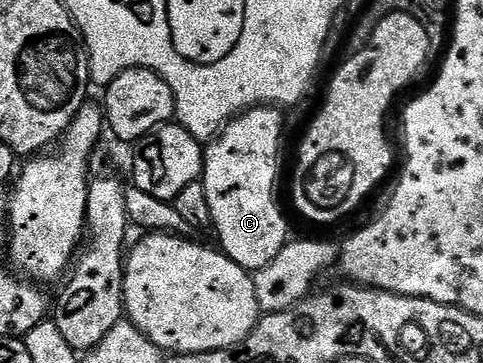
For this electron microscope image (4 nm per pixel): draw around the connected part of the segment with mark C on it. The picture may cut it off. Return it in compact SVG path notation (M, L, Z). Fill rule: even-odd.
M277 106L250 108L226 124L204 149L203 183L211 206L212 231L217 232L216 243L220 251L250 274L273 261L291 236L289 224L277 205L281 112L282 109Z

